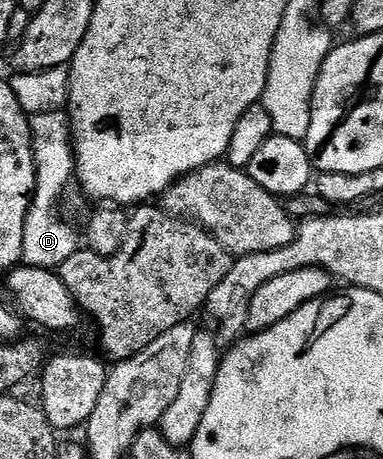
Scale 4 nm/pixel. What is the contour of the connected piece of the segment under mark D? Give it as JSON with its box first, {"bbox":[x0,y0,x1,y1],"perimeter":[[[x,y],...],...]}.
{"bbox":[22,110,80,271],"perimeter":[[[62,110],[29,115],[30,135],[34,141],[36,188],[30,201],[30,211],[24,224],[22,262],[27,266],[57,271],[80,249],[80,230],[66,219],[66,193],[75,181],[74,143],[70,119]]]}

